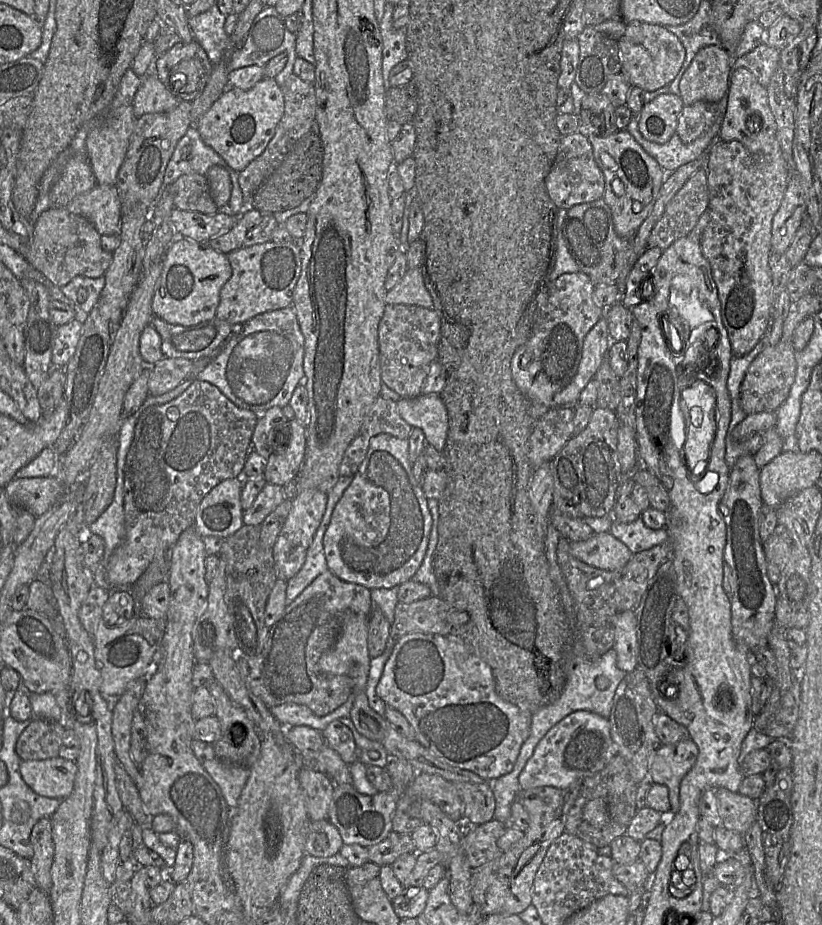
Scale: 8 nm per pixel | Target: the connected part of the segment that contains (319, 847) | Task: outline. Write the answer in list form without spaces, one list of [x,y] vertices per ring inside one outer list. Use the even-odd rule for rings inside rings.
[[[311,821],[305,844],[305,854],[314,857],[331,857],[340,853],[343,846],[338,829],[329,821]]]

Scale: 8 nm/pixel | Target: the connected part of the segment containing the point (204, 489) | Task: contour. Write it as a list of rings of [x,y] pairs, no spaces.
[[[196,380],[177,398],[147,408],[135,424],[134,436],[124,466],[125,538],[113,551],[105,566],[110,588],[133,586],[155,556],[163,556],[179,536],[193,526],[200,502],[221,481],[236,478],[252,450],[252,435],[257,415],[237,407],[217,387]]]

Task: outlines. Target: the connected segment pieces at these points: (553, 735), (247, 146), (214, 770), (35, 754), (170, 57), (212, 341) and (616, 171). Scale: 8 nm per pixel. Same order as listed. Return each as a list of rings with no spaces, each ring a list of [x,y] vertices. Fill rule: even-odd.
[[[575,711],[556,723],[540,740],[519,776],[522,790],[550,786],[567,789],[600,772],[617,755],[608,718],[589,711]]]
[[[264,78],[249,90],[228,87],[211,108],[198,120],[196,128],[203,142],[213,148],[236,172],[244,170],[263,153],[284,113],[284,96],[274,78]]]
[[[217,757],[203,762],[202,765],[219,785],[227,804],[236,808],[250,775],[249,765],[234,765]]]
[[[33,719],[18,737],[15,752],[22,761],[55,758],[65,729],[64,722]]]
[[[196,41],[192,42],[178,42],[167,50],[162,55],[157,55],[155,62],[155,71],[159,80],[165,85],[165,87],[173,88],[171,81],[172,69],[181,61],[185,59],[198,60],[200,63],[200,78],[197,88],[192,92],[184,93],[177,91],[177,98],[185,101],[193,101],[199,95],[201,89],[207,84],[213,64],[210,62],[205,50]]]
[[[157,316],[150,323],[161,337],[164,357],[191,361],[215,354],[238,328],[217,317],[193,326],[170,324]]]
[[[626,129],[608,136],[598,136],[592,132],[585,136],[591,143],[594,160],[604,176],[605,190],[602,198],[611,210],[615,231],[621,238],[632,239],[651,213],[668,172]],[[615,178],[620,179],[625,186],[623,196],[617,196],[612,189]]]

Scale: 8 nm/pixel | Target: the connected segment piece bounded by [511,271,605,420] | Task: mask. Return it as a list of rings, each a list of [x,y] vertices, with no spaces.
[[[579,271],[547,282],[537,293],[531,335],[511,361],[513,380],[528,399],[534,420],[554,408],[554,396],[572,382],[580,363],[584,338],[605,315],[605,310],[595,302],[594,290],[594,283]]]

